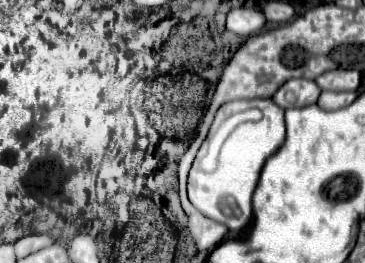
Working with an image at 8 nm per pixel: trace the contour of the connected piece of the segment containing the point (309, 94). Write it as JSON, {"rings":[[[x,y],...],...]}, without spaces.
{"rings":[[[290,79],[272,99],[282,107],[306,107],[318,101],[322,89],[316,85],[316,81],[310,79]]]}

